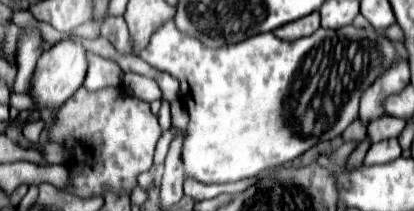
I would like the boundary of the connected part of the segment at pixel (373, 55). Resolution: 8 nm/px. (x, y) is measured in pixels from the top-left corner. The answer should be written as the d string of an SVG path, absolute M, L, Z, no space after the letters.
M168 20L152 36L148 48L140 52L140 58L180 82L180 97L190 114L182 146L184 170L186 176L214 184L256 176L268 168L292 162L322 140L326 142L340 136L346 126L358 118L360 94L396 62L398 52L394 42L382 32L356 26L338 30L320 28L316 34L294 42L280 40L268 32L224 48L208 48L200 40L182 34L174 20Z

